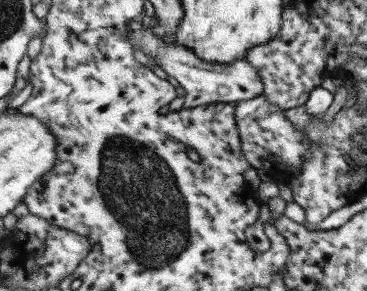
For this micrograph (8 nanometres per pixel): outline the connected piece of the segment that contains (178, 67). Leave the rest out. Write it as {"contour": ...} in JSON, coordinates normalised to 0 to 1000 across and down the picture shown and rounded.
{"contour":[[[406,82],[349,120],[365,162],[379,162],[406,196],[425,196],[431,223],[471,261],[507,313],[499,368],[526,375],[572,354],[632,354],[678,347],[706,333],[722,313],[708,244],[670,203],[624,220],[580,220],[548,203],[518,162],[493,151],[458,151],[436,131]]]}

